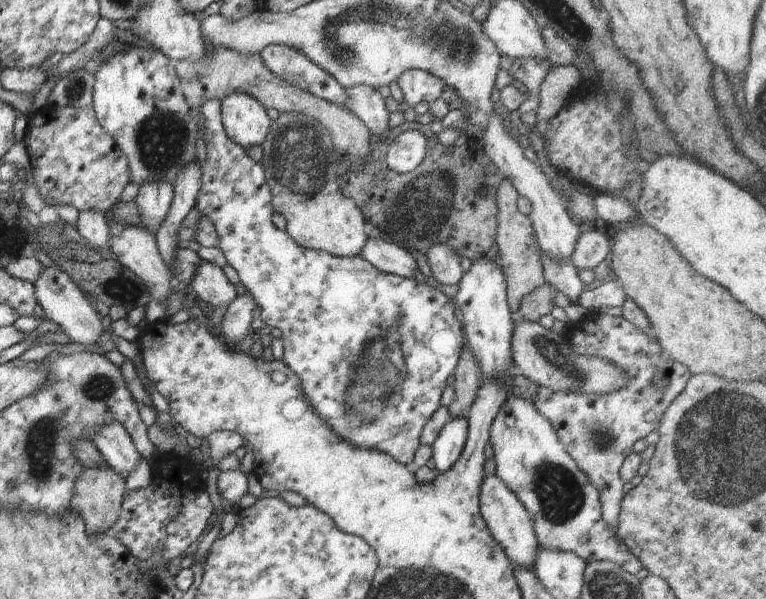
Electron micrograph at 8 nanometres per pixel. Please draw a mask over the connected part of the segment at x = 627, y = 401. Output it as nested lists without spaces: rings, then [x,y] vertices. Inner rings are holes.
[[[600,313],[594,320],[580,320],[571,327],[567,339],[577,355],[606,359],[628,376],[621,389],[608,394],[578,391],[550,393],[550,390],[539,386],[533,402],[540,414],[550,421],[564,450],[598,490],[602,516],[617,536],[618,515],[624,496],[622,486],[625,483],[619,473],[620,467],[626,455],[633,452],[634,442],[657,430],[664,412],[684,390],[692,374],[687,366],[669,357],[655,336],[650,338],[624,316]],[[654,376],[668,378],[665,390],[659,391],[652,386]]]

